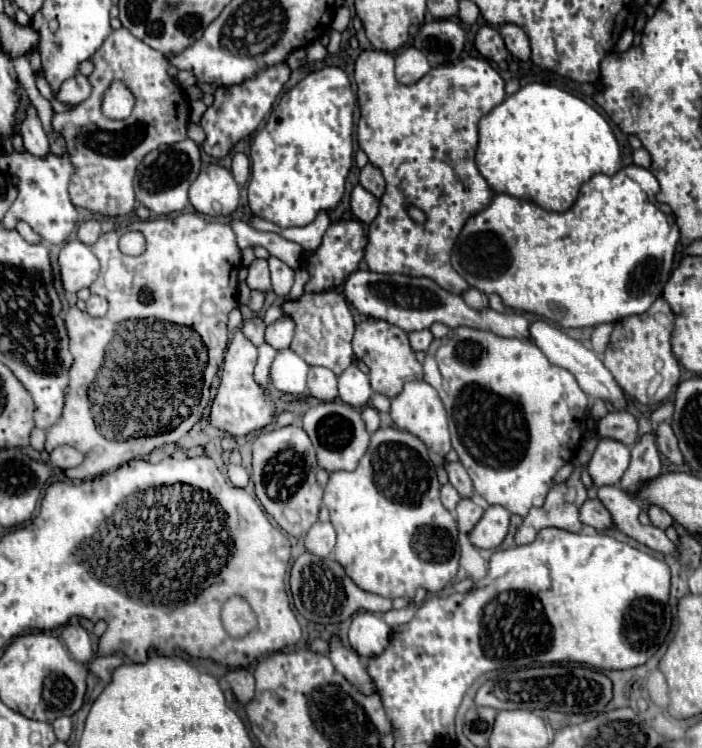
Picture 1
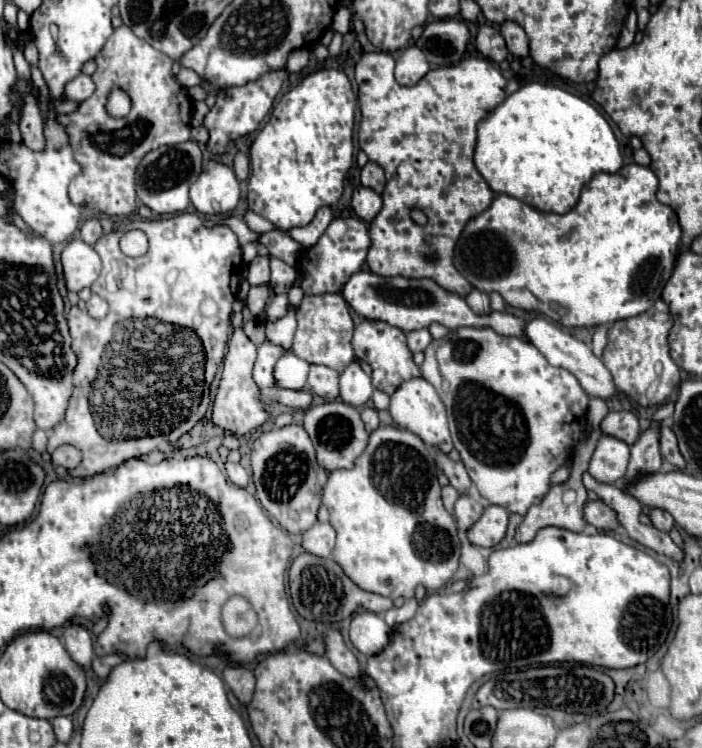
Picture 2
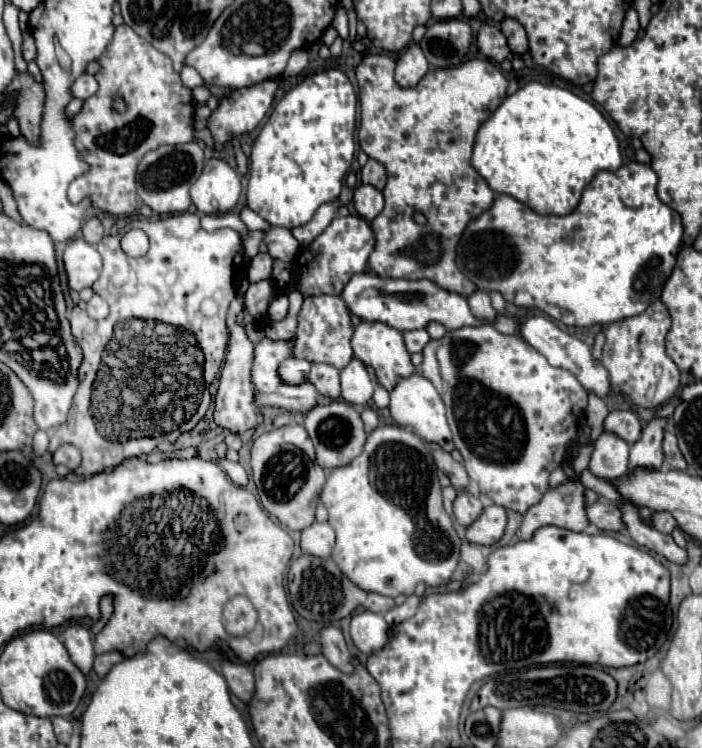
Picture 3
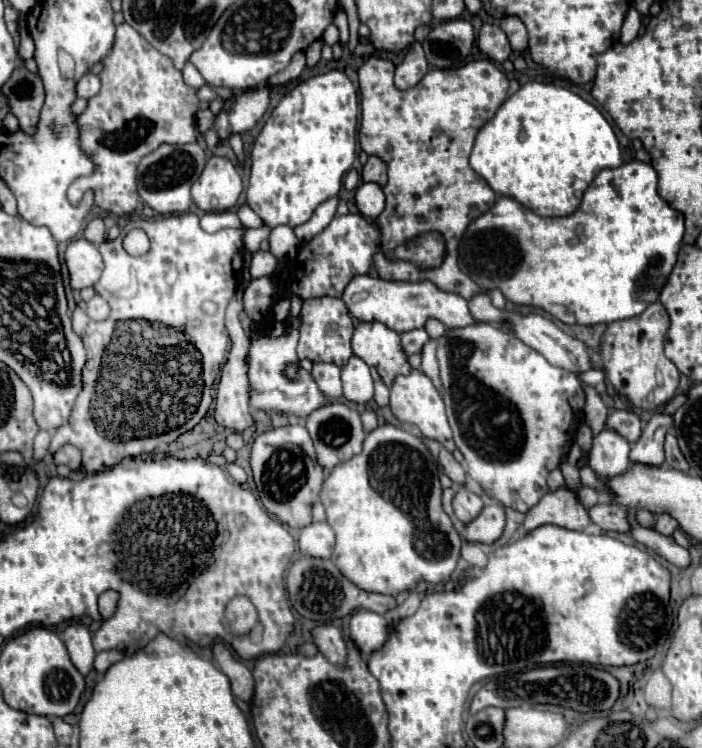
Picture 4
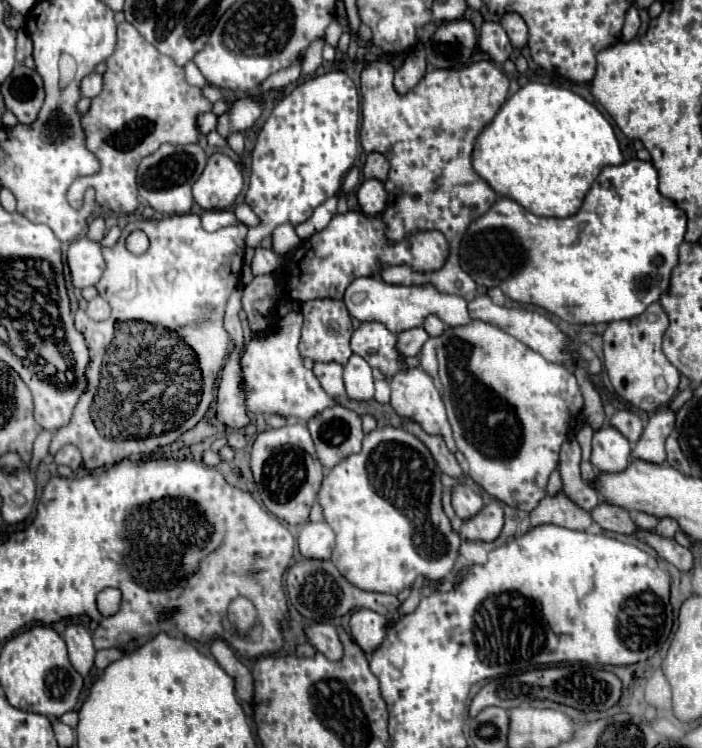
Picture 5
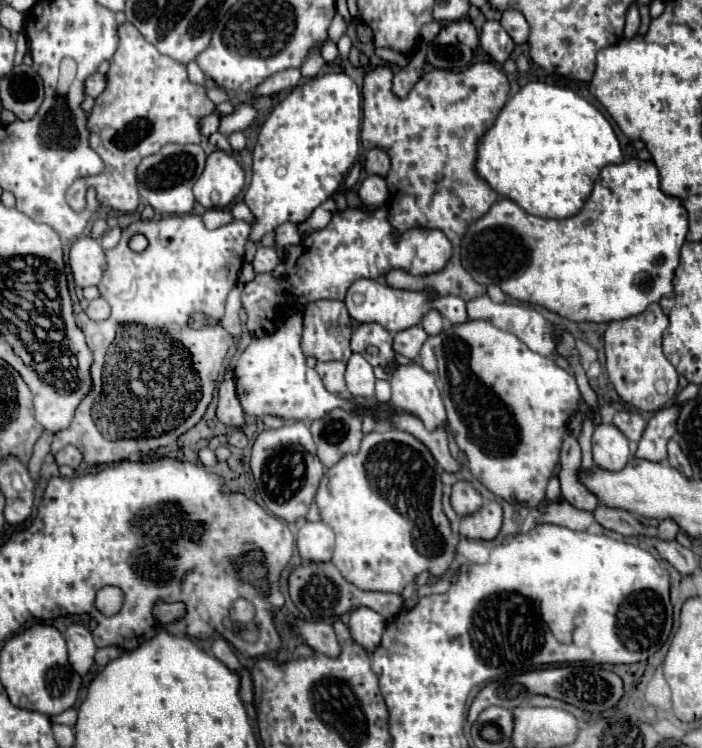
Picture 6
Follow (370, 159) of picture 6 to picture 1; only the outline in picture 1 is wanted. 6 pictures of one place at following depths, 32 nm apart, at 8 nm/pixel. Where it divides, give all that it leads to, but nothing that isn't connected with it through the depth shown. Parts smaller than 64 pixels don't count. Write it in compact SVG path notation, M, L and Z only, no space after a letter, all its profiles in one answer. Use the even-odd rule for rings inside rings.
M366 164L364 168L362 168L362 172L360 172L360 184L368 190L368 192L372 192L374 196L382 196L384 194L384 176L382 176L382 172L380 172L380 168L376 168L374 164Z

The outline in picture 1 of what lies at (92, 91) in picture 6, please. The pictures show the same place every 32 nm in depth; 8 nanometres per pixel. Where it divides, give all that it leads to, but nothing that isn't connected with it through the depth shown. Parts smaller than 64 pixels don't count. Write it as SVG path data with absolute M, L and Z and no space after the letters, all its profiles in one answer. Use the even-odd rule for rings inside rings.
M78 74L78 76L74 76L74 78L70 78L70 80L66 80L62 84L62 88L56 94L56 98L60 102L66 102L66 104L76 106L76 104L84 102L90 96L90 92L92 92L92 84L88 82L88 76Z

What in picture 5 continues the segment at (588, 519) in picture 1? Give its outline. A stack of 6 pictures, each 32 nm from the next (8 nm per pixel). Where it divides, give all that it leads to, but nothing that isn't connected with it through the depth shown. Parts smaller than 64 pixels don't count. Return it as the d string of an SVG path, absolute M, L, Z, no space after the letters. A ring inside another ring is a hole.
M602 502L590 514L592 514L594 522L598 522L604 530L612 530L612 532L620 532L620 534L636 534L640 530L640 526L632 520L630 512L620 506Z

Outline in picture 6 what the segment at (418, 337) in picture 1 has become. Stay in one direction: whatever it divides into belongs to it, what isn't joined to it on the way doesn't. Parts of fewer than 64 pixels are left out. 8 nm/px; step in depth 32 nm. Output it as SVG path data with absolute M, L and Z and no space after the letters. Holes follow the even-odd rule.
M412 326L412 328L406 328L404 332L396 332L394 334L392 348L400 356L406 356L410 360L416 360L426 338L428 338L428 334L420 326Z

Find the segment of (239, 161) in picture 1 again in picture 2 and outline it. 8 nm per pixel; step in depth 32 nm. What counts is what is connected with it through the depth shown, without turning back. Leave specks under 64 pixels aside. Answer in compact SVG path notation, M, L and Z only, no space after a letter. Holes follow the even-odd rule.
M236 152L236 158L234 158L234 172L240 180L246 180L248 176L248 156L242 154L242 152Z

